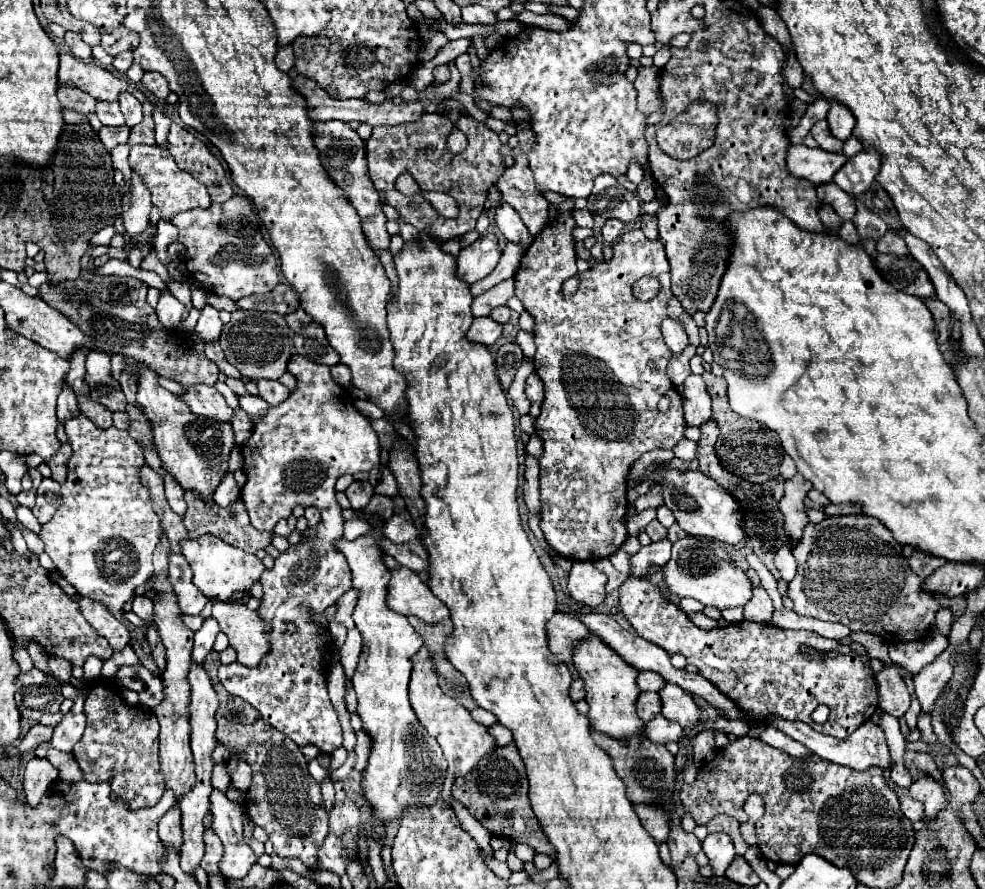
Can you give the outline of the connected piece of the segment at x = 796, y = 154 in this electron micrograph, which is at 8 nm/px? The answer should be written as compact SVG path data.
M789 144L787 170L795 178L809 180L815 186L833 182L833 174L845 164L847 156L825 152L821 148L807 148L805 144Z

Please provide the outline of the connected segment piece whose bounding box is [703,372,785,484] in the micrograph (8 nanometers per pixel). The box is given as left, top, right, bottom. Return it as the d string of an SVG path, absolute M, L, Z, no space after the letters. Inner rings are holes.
M705 372L703 380L707 384L707 394L711 396L711 402L713 402L711 404L711 410L713 410L711 420L715 420L719 426L719 438L715 444L715 452L717 452L721 464L729 472L733 472L749 482L763 484L763 482L775 478L779 474L779 458L785 456L781 442L779 442L779 436L773 430L765 428L763 424L749 420L749 418L743 418L729 408L727 386L723 382L723 376L713 376L711 372Z

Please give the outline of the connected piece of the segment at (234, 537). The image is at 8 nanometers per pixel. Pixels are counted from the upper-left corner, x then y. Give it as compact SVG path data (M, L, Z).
M185 492L185 502L187 502L187 512L183 516L183 524L189 530L189 538L197 538L201 534L213 534L225 542L233 542L235 548L245 550L247 554L255 554L261 548L267 548L271 544L271 532L261 532L253 526L249 526L249 518L245 510L235 510L237 504L231 504L227 508L221 508L217 504L205 504L199 494Z

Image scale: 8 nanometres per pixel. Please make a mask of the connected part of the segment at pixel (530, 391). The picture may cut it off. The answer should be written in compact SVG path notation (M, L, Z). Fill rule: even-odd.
M531 372L529 378L527 378L525 396L527 396L531 402L543 402L543 394L545 394L545 390L543 390L541 378L539 378L535 372Z

